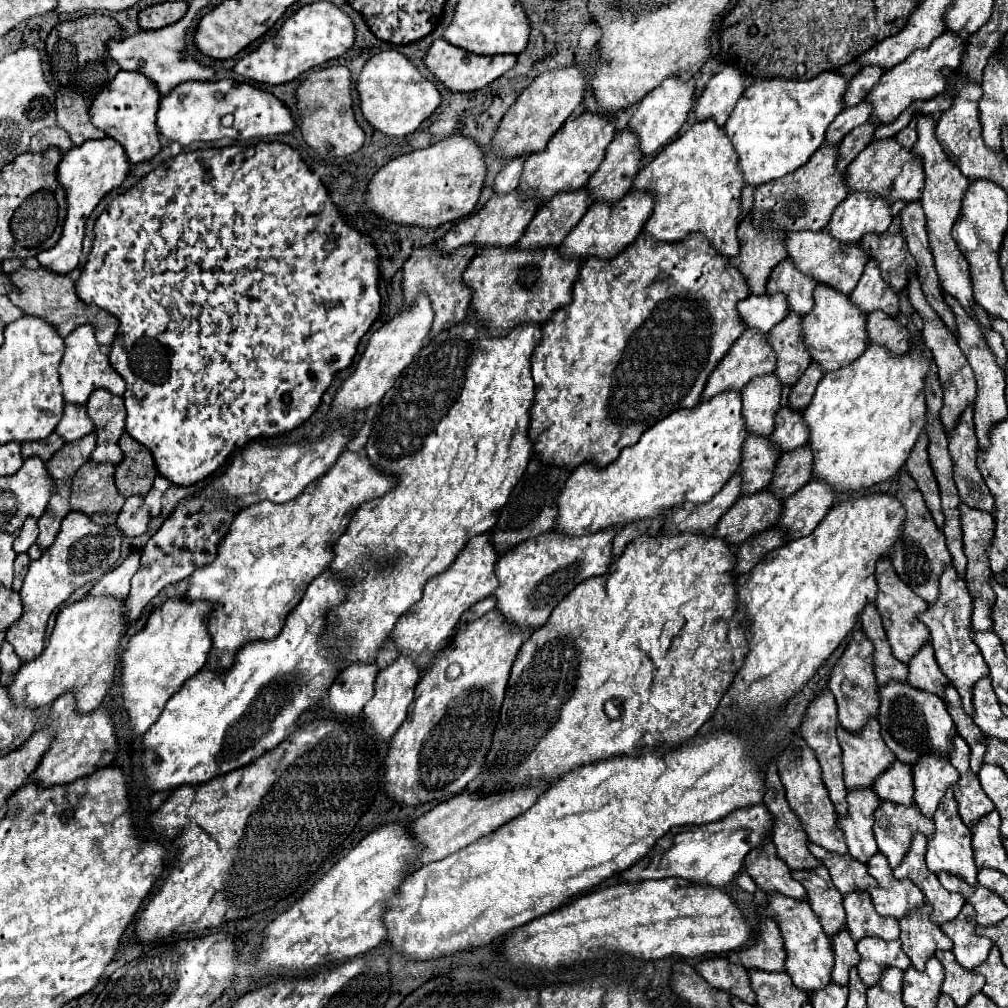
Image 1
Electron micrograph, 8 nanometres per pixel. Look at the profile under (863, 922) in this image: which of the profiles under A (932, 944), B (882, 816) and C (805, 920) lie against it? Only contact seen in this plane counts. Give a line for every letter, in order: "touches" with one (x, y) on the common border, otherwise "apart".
A: touches (899, 929)
B: apart
C: apart

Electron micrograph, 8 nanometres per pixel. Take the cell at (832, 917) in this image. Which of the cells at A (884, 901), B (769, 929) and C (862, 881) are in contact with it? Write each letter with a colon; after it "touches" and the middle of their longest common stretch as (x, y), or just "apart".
A: apart
B: apart
C: touches (831, 880)

